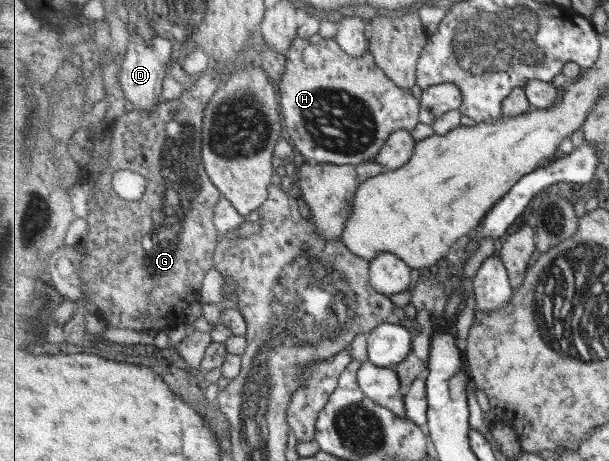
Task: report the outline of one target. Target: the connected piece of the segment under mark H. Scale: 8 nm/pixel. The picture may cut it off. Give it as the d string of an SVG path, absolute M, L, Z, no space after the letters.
M316 34L308 40L304 40L302 37L293 42L287 57L287 65L285 66L285 75L282 76L277 82L277 87L281 94L281 109L284 111L284 127L289 136L294 141L294 147L306 158L309 162L315 162L320 164L336 164L336 165L358 165L360 163L369 162L379 155L380 149L384 147L384 143L388 142L392 133L400 130L411 130L420 122L420 101L414 99L414 95L409 90L398 87L390 77L384 74L384 71L380 67L376 66L374 57L371 55L371 51L367 51L367 55L362 58L352 58L347 51L340 48L340 45L335 38L330 40L322 39L320 35Z

